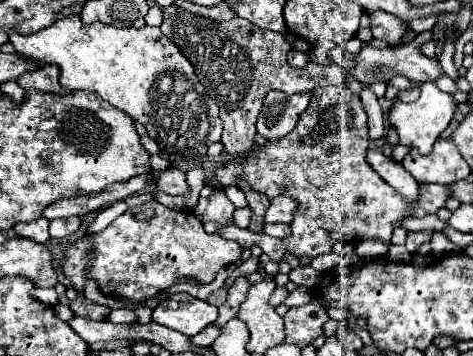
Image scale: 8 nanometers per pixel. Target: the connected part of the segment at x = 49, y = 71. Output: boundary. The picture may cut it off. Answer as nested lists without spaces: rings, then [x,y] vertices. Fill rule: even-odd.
[[[43,64],[33,72],[27,72],[17,78],[17,84],[25,90],[35,88],[43,92],[57,92],[57,94],[67,94],[69,90],[59,84],[59,66],[57,64]]]

